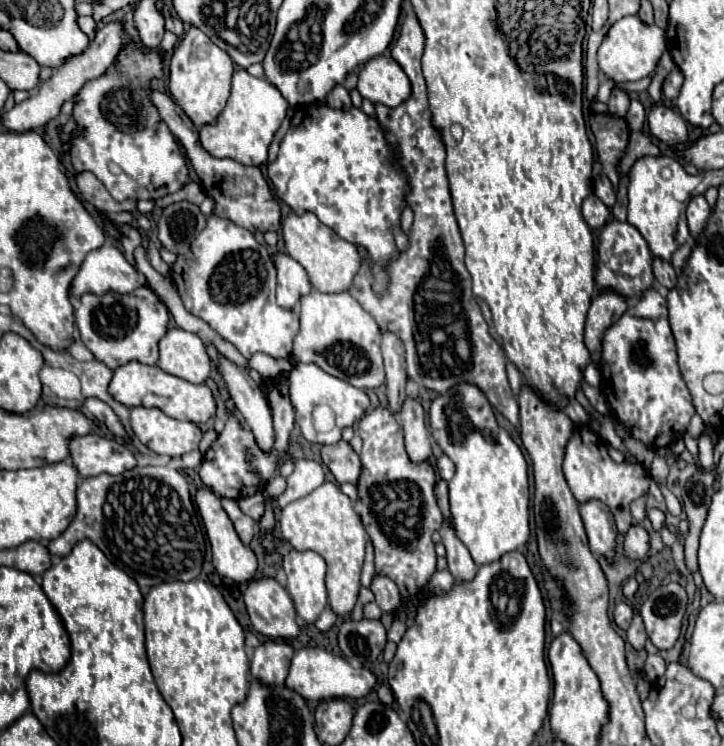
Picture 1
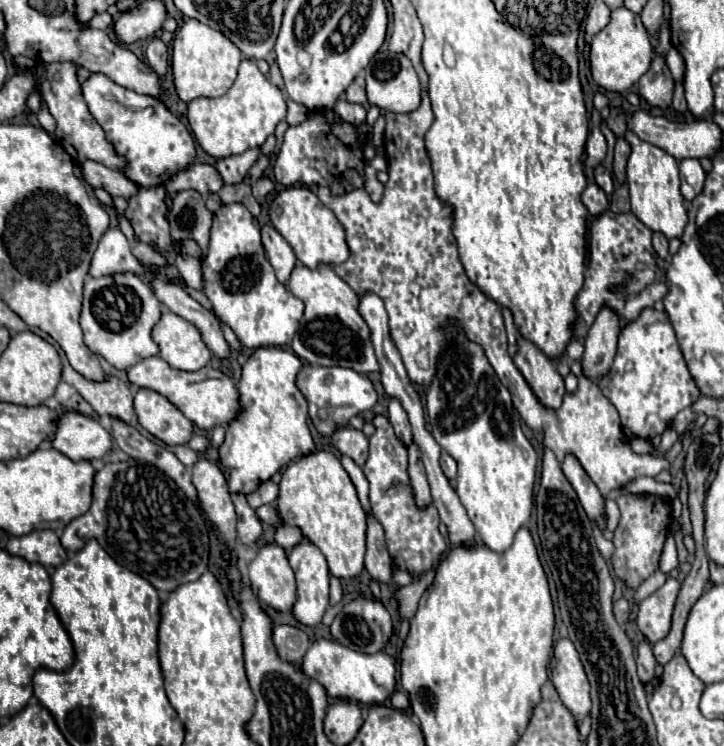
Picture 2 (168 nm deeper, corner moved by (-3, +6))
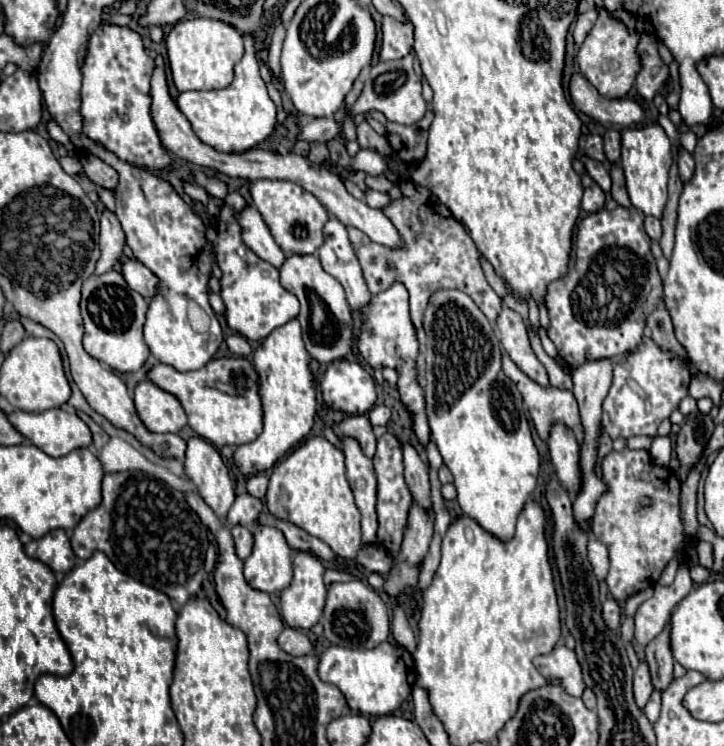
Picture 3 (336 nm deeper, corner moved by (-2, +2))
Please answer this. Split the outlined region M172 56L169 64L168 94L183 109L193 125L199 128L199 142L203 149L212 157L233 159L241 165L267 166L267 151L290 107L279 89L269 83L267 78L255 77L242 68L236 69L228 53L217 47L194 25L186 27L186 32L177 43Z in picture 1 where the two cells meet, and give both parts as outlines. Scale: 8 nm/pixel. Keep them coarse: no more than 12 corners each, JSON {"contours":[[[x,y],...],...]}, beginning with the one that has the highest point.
{"contours":[[[194,25],[169,64],[168,94],[195,127],[215,125],[231,57]],[[237,68],[215,125],[212,157],[268,165],[289,107],[267,78]]]}

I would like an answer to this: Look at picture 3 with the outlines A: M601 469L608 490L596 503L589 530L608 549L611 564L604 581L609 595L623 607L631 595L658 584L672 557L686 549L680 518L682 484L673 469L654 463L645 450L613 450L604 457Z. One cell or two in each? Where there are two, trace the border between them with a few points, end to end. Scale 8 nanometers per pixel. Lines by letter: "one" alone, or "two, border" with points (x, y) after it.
A: one

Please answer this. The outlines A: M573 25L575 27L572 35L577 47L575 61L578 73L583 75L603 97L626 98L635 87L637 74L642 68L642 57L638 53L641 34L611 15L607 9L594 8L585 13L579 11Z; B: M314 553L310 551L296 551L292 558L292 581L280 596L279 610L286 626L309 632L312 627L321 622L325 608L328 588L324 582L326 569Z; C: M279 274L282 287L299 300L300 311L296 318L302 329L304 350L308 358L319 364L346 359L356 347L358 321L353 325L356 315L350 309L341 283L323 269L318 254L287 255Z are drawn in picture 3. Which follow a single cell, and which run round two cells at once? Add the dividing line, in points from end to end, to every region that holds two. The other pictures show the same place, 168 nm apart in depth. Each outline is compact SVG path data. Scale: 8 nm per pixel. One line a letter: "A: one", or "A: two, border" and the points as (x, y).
A: two, border (598, 10), (597, 18), (589, 33), (577, 47)
B: one
C: one

